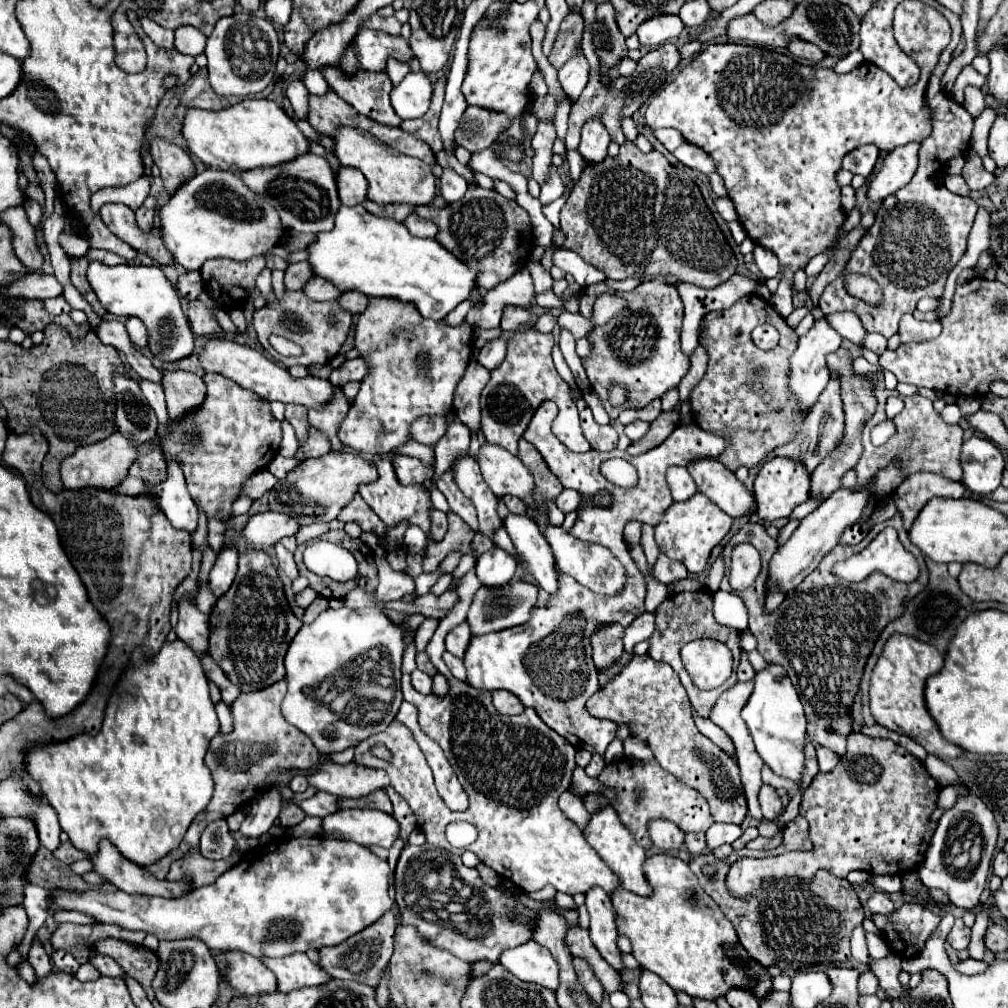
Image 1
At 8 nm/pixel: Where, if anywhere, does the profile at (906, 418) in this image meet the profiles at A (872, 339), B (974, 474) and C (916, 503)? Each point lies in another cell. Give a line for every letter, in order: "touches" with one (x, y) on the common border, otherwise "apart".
A: apart
B: touches (959, 458)
C: touches (936, 473)

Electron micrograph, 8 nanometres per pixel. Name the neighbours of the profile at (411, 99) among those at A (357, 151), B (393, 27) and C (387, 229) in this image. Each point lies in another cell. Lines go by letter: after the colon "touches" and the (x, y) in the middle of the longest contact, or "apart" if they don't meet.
A: apart
B: apart
C: apart

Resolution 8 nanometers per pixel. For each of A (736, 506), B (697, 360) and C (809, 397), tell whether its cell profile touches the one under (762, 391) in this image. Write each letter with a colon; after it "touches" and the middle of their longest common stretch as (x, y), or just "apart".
A: touches (725, 466)
B: touches (705, 370)
C: touches (788, 379)

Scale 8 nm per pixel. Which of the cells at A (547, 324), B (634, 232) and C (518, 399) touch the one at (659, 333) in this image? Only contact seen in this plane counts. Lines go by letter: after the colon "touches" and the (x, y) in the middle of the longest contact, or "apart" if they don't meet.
A: apart
B: touches (652, 278)
C: apart

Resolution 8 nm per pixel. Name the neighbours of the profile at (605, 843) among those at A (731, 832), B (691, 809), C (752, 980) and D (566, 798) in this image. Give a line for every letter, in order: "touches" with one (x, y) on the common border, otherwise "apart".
A: apart
B: touches (622, 824)
C: touches (644, 878)
D: touches (587, 822)

